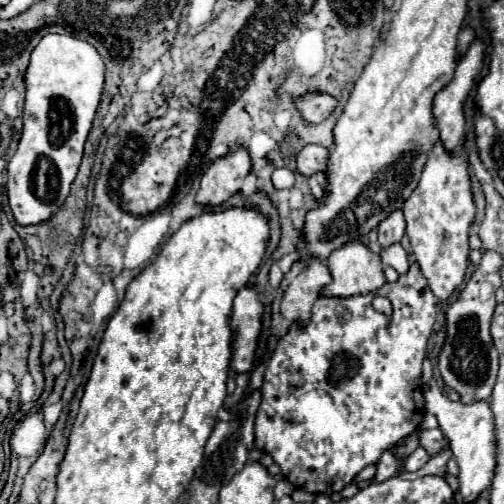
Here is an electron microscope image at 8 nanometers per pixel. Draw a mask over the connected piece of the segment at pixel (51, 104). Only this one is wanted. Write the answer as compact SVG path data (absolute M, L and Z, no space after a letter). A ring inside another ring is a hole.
M46 34L30 54L24 84L24 124L18 148L8 162L6 192L16 222L30 226L48 220L70 194L104 88L104 62L88 42Z

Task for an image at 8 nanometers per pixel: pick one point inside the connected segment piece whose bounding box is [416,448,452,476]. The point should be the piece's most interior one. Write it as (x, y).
(437, 464)

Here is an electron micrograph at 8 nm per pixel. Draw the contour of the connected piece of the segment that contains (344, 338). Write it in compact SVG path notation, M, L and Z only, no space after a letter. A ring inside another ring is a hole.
M410 252L410 268L406 274L400 274L396 282L386 282L382 288L378 288L376 292L370 292L366 296L348 296L348 298L328 298L328 296L320 296L312 308L312 320L308 324L294 324L288 334L278 342L268 368L264 372L264 384L262 384L262 404L258 408L258 416L256 416L256 448L266 452L268 456L272 456L272 460L280 466L280 472L286 476L286 480L290 480L294 484L294 488L312 492L312 494L334 494L340 492L342 488L346 488L356 474L368 466L378 462L380 454L388 448L398 446L406 436L410 436L414 430L418 430L418 424L424 416L424 396L422 396L422 362L426 356L426 342L428 336L432 332L434 326L434 318L436 318L436 296L432 294L432 290L428 288L428 282L424 278L424 274L420 272L420 266L414 258L414 254ZM374 296L384 296L392 302L392 316L384 316L382 312L376 312L372 308L372 300Z

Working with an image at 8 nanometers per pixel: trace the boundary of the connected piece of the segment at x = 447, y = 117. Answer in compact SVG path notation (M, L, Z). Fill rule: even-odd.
M472 42L468 54L464 56L464 60L456 66L456 74L452 78L452 82L448 82L448 86L444 90L440 90L440 94L434 96L432 100L432 118L434 118L434 128L438 130L438 140L442 142L444 150L454 152L460 148L460 140L464 134L464 100L474 84L474 78L478 76L480 68L482 68L482 60L484 60L484 44L482 42Z

